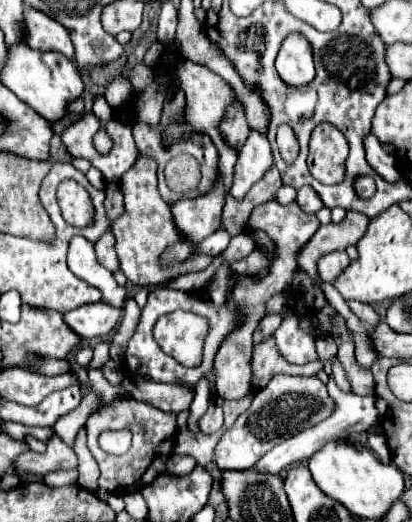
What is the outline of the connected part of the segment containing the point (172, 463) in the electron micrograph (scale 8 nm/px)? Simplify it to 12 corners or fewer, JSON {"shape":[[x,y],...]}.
{"shape":[[172,454],[166,472],[174,476],[192,472],[196,460]]}

